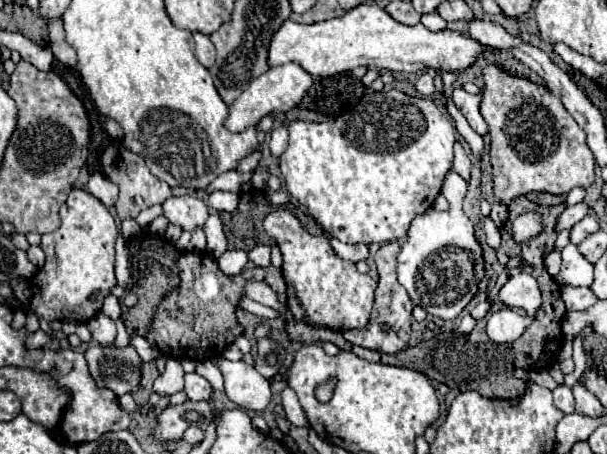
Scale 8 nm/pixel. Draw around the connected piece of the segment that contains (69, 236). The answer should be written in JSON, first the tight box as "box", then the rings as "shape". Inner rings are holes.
{"box":[29,189,119,323],"shape":[[[73,189],[59,213],[61,213],[61,227],[52,233],[43,234],[53,237],[53,249],[55,249],[57,261],[47,261],[45,267],[39,269],[39,273],[31,279],[29,285],[31,285],[33,297],[29,307],[37,313],[37,317],[43,317],[45,321],[75,319],[79,323],[87,323],[93,315],[99,313],[105,295],[109,295],[109,289],[117,285],[113,265],[115,265],[115,239],[119,235],[119,229],[109,209],[85,189]]]}

